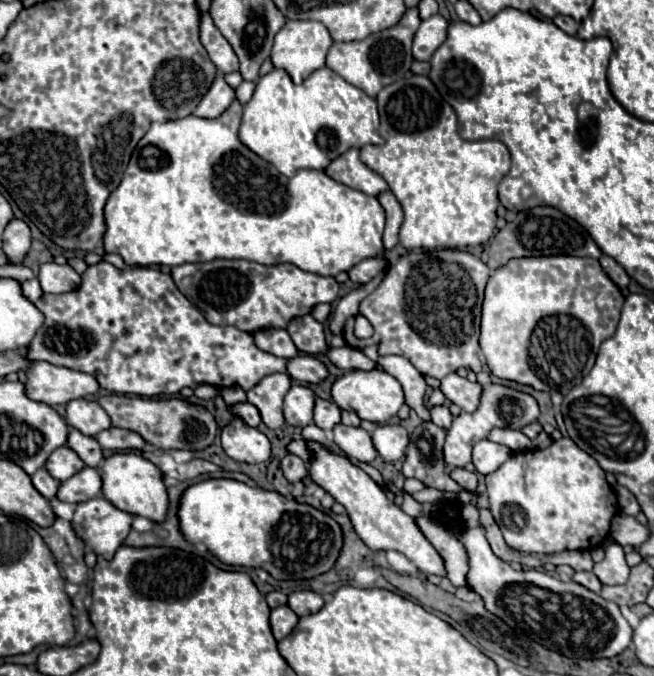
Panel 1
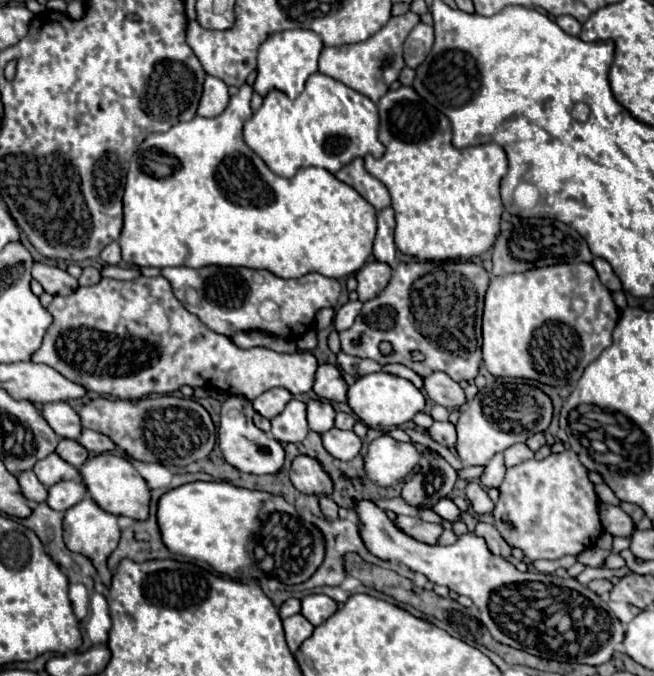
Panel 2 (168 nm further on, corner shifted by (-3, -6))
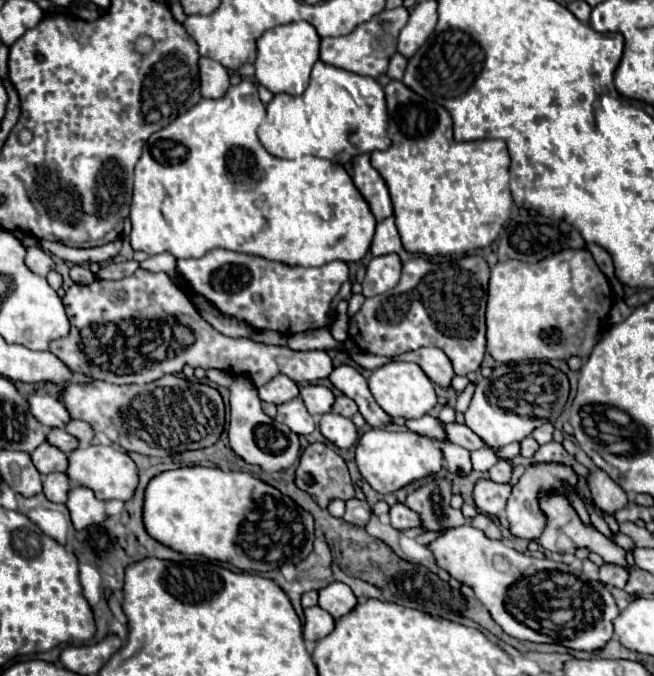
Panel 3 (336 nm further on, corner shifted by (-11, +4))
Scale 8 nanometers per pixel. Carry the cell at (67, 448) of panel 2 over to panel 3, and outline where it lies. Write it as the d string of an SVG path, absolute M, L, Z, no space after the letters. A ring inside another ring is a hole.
M51 428L47 432L47 442L57 446L59 450L63 450L65 454L71 454L75 448L79 448L79 440L71 434L67 434L65 430L59 430L59 428Z

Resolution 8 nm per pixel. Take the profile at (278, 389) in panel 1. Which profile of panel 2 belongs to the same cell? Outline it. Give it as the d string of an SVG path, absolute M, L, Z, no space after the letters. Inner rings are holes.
M271 388L271 390L267 390L267 392L263 392L261 396L257 396L255 400L253 400L253 408L261 414L261 416L265 416L265 418L273 418L273 416L277 416L285 406L287 406L287 402L291 400L293 396L285 390L285 388Z

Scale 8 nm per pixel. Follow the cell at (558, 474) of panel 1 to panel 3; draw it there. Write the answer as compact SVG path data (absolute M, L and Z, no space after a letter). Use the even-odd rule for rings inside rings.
M549 462L549 464L527 466L523 476L519 478L519 482L513 486L513 492L511 492L511 496L507 500L507 508L505 508L507 520L511 524L511 528L509 528L511 534L517 536L517 538L525 538L525 540L539 540L539 536L543 534L543 530L547 526L547 516L539 506L541 494L545 494L545 496L559 494L559 496L567 498L567 492L569 492L569 494L577 494L581 498L577 484L579 484L579 476L569 464Z

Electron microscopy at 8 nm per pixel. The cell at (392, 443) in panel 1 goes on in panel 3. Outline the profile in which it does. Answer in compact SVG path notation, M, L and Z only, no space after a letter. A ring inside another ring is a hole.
M373 428L359 438L355 458L357 458L357 466L361 470L361 476L377 492L387 494L387 492L393 492L393 490L399 490L403 486L411 484L413 480L425 478L429 474L437 474L441 470L443 454L431 438L421 436L417 432L409 432L409 430L391 432L391 430L383 430L383 428Z

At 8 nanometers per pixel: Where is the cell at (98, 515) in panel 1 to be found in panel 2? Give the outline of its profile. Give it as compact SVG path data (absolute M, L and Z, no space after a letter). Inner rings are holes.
M85 496L79 504L71 506L65 512L65 520L63 520L63 532L65 532L65 544L71 552L81 552L85 556L89 556L97 568L98 578L109 586L112 579L112 571L107 568L107 556L115 550L117 542L119 542L119 526L117 526L117 518L105 510L101 510L89 496Z

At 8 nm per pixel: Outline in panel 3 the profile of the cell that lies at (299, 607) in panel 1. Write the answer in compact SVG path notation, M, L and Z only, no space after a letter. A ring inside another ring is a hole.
M333 582L319 590L319 606L327 610L333 618L349 614L355 608L355 604L357 604L355 594L351 592L349 586L341 582Z

